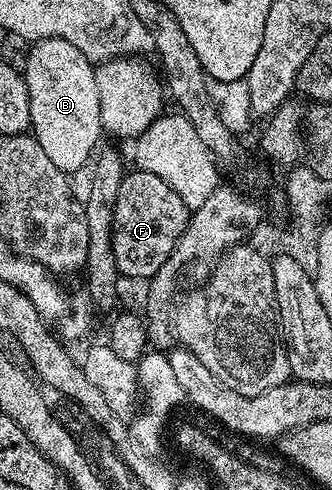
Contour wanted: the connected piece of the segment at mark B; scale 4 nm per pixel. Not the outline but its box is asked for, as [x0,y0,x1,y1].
[23,38,103,174]

